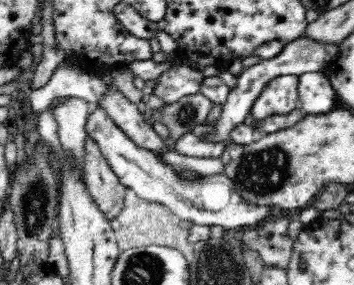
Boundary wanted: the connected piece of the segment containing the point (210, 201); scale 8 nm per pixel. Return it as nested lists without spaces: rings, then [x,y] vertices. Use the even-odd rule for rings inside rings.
[[[96,106],[88,115],[85,129],[126,189],[133,189],[139,198],[146,201],[164,204],[183,220],[201,226],[217,225],[225,231],[233,232],[257,228],[276,214],[277,210],[271,206],[246,203],[234,189],[231,180],[221,173],[200,177],[193,182],[181,178],[176,169],[160,160],[159,154],[139,147],[101,106]]]

